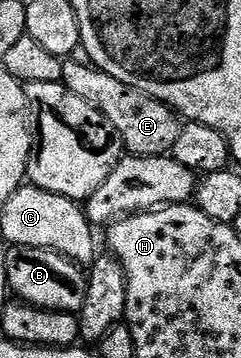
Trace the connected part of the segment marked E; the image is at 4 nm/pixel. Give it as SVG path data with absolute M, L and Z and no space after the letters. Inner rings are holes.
M67 58L63 60L63 79L61 83L77 98L89 102L119 132L123 147L133 156L165 156L170 153L177 142L177 134L181 127L180 117L157 98L129 86L125 82L117 82L113 74L105 74L101 69L84 62L82 59Z

